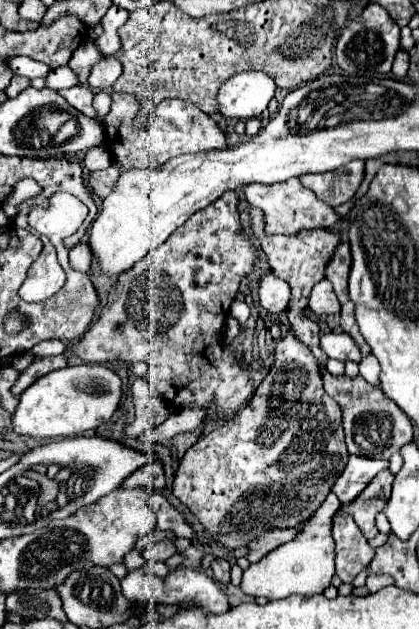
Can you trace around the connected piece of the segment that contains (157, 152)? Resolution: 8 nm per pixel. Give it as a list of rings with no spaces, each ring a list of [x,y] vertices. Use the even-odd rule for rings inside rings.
[[[112,93],[112,109],[102,119],[102,125],[106,129],[106,149],[112,155],[112,165],[104,171],[90,173],[90,189],[100,197],[106,199],[116,187],[116,179],[128,169],[152,169],[156,165],[166,163],[170,157],[182,155],[182,153],[196,153],[202,149],[216,149],[216,147],[228,147],[224,131],[216,125],[216,121],[208,115],[204,115],[196,105],[182,101],[182,99],[168,99],[162,101],[156,107],[156,125],[152,131],[142,131],[132,125],[136,113],[140,109],[140,101],[134,95],[128,93]]]

